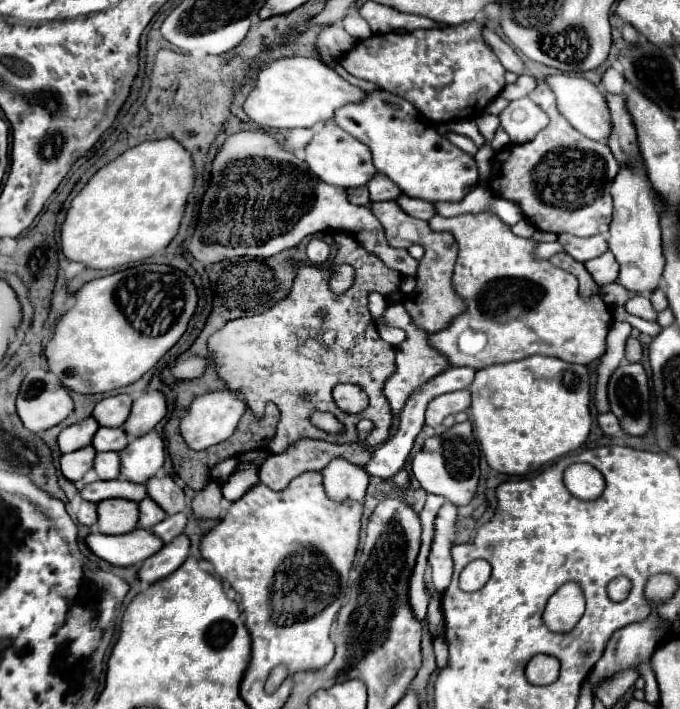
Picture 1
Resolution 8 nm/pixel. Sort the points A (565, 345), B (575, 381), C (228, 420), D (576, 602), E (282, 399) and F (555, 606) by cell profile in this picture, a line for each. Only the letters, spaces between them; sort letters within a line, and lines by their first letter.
A
B
C
D F
E

